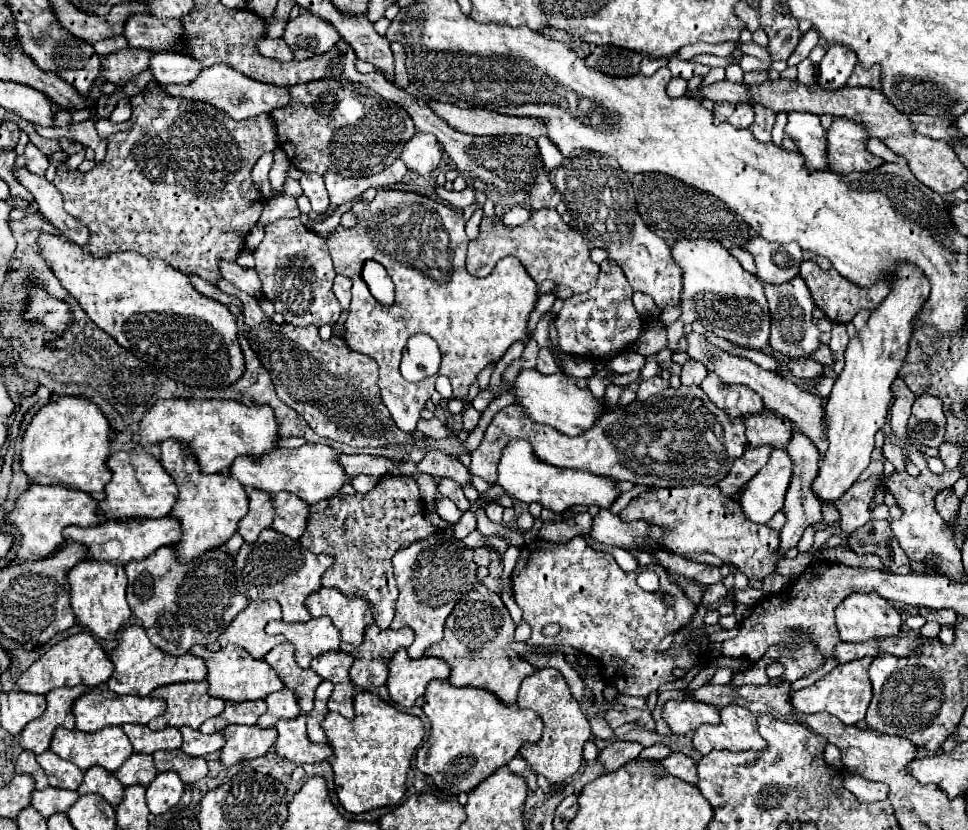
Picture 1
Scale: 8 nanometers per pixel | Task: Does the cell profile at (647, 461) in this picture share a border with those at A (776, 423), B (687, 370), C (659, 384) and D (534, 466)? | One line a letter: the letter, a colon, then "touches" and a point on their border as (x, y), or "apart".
A: touches (745, 431)
B: touches (690, 385)
C: touches (652, 395)
D: touches (547, 463)

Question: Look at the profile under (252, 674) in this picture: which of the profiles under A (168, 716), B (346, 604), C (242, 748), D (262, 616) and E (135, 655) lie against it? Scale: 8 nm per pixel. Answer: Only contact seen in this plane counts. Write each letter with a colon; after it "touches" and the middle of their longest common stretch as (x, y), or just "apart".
A: touches (210, 694)
B: apart
C: apart
D: touches (245, 650)
E: touches (200, 659)

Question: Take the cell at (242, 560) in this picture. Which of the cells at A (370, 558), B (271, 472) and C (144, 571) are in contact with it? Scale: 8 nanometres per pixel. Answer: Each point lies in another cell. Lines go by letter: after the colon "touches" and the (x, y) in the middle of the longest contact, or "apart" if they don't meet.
A: touches (318, 553)
B: apart
C: touches (235, 582)

